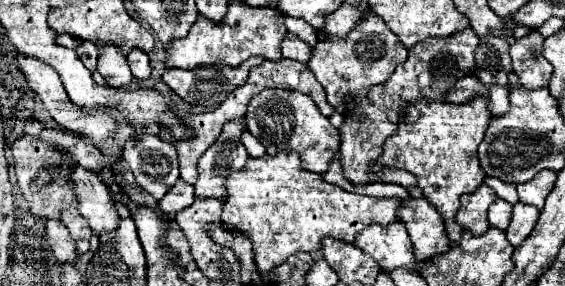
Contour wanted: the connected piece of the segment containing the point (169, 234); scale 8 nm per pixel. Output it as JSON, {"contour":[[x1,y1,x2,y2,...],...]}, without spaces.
{"contour":[[174,221,170,223,170,229,166,231,166,235,162,237,162,243,168,245,168,247,172,247,172,249,176,251,176,255,180,257,180,265,186,267,190,261,194,261,192,255,190,255,190,245,188,245,188,241,186,241,184,233,180,231,180,227,178,227]]}

